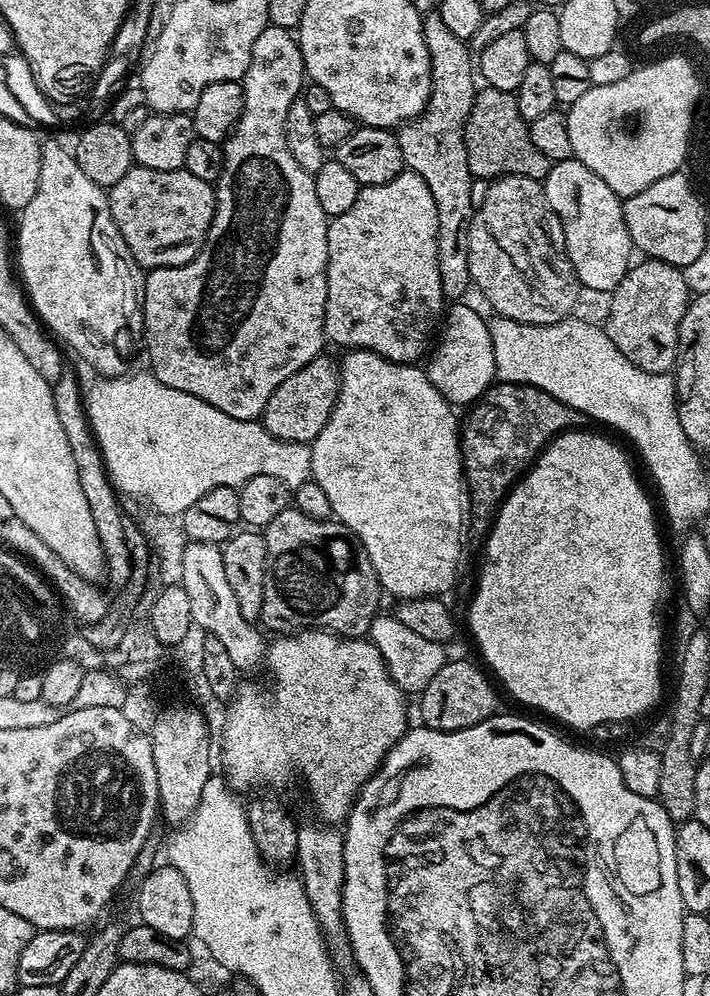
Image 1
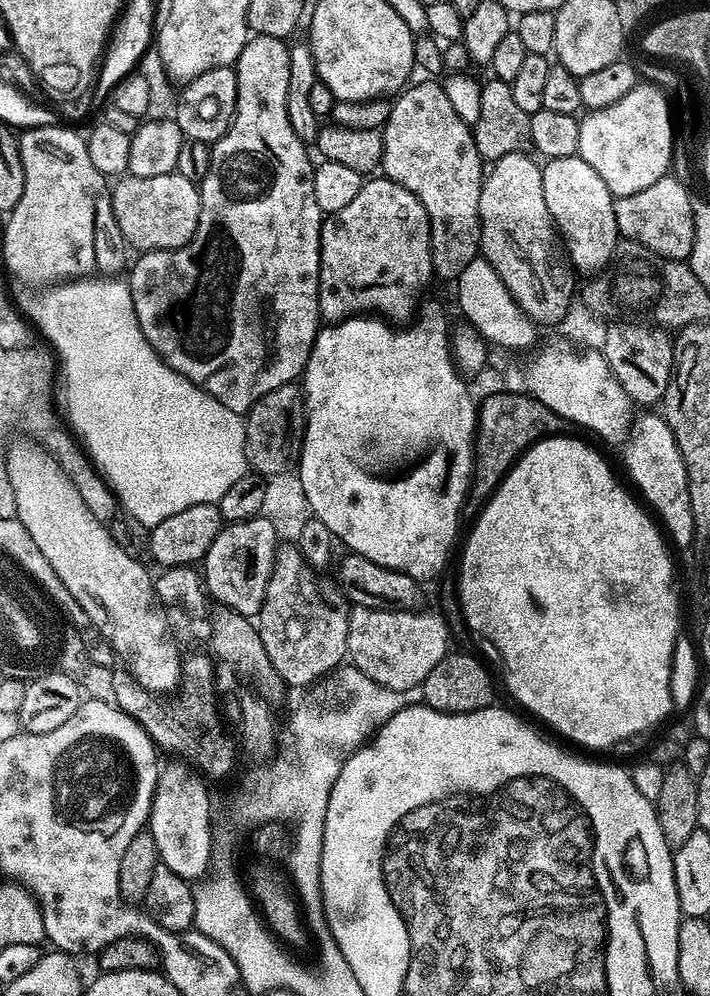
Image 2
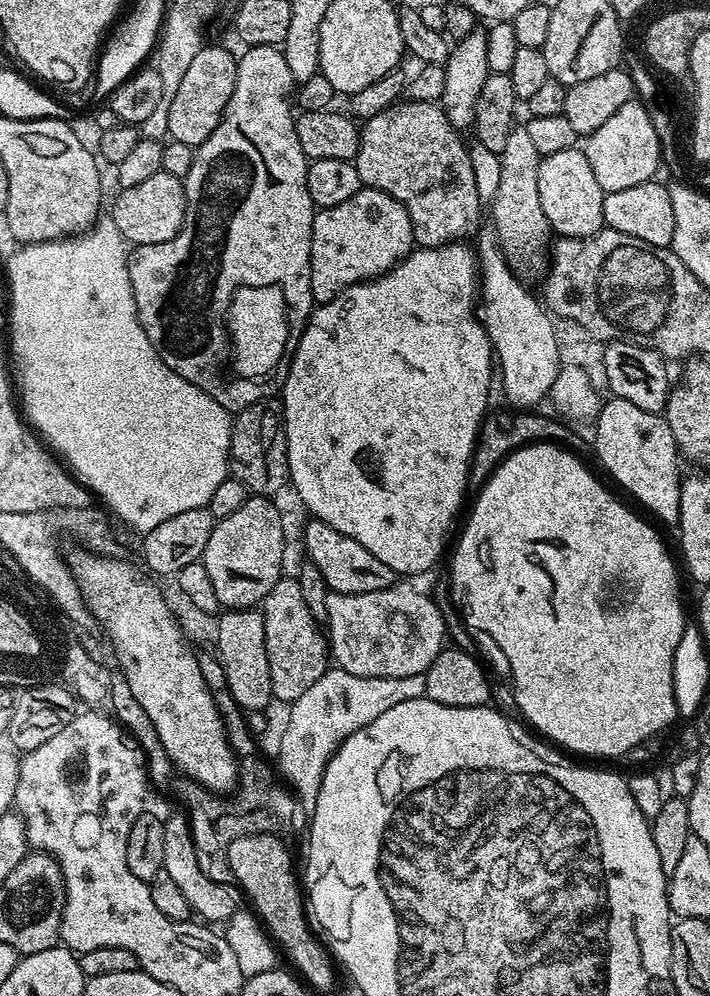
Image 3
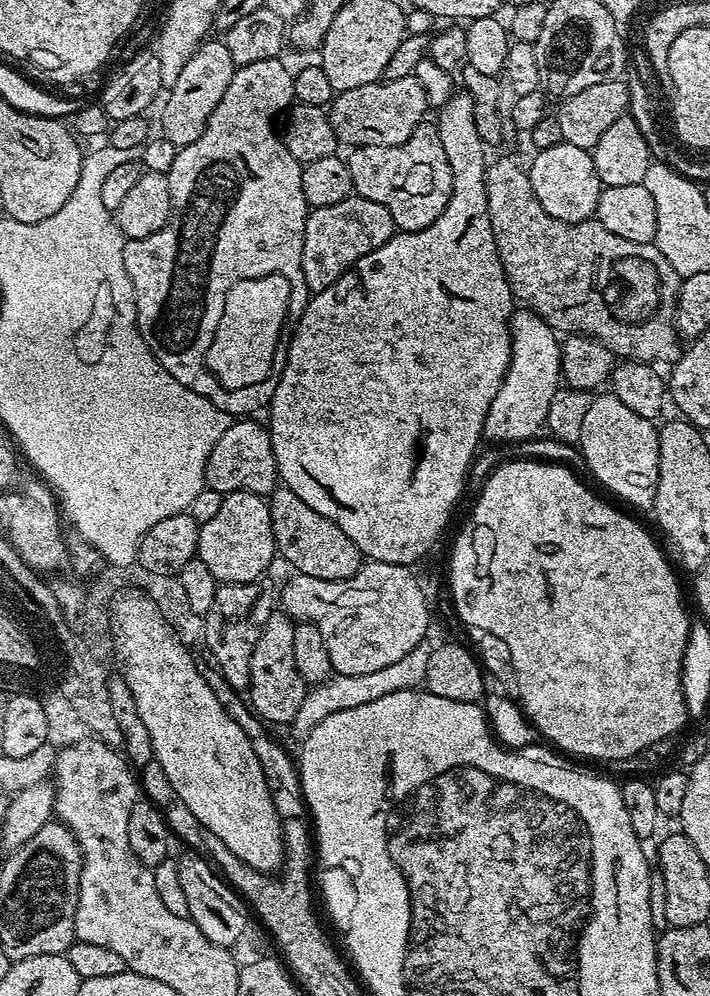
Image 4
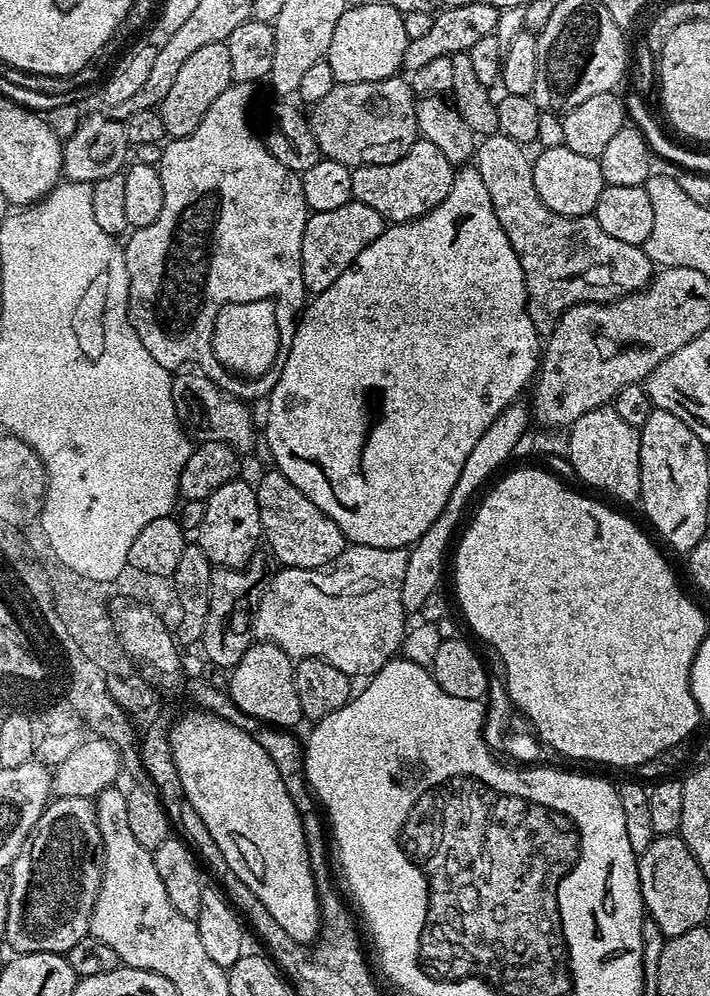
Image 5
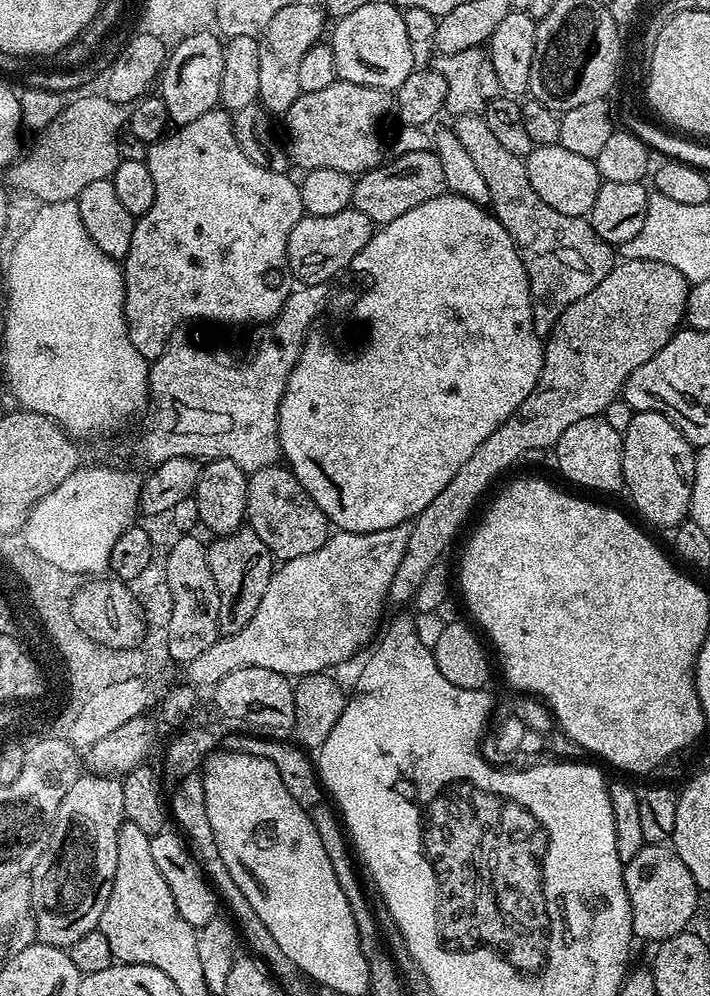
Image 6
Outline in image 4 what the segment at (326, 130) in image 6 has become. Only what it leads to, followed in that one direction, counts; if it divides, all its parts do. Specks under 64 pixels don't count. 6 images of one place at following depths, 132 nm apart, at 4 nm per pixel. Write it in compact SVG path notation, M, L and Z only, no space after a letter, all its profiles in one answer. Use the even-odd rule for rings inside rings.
M410 74L404 78L380 80L337 93L328 113L337 141L353 148L362 145L401 145L410 138L417 125L423 123L424 114L428 114L429 110L421 82L415 74Z

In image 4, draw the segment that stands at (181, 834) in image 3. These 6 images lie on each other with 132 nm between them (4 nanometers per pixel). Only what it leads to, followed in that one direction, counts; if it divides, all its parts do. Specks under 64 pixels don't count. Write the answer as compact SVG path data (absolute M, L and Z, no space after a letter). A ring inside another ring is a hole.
M184 852L176 860L178 878L182 881L182 890L186 894L188 919L194 921L198 930L218 946L231 949L244 936L248 928L249 909L241 895L210 863L207 855L196 852Z

